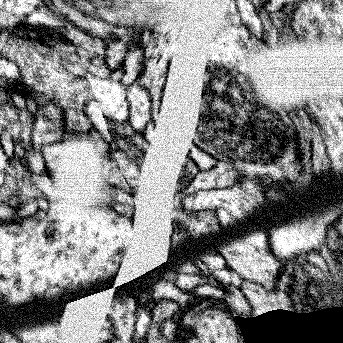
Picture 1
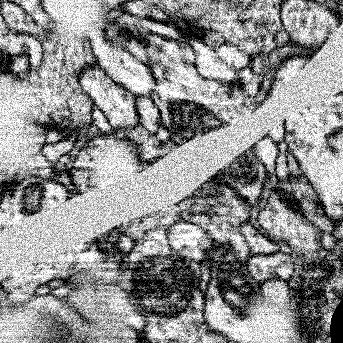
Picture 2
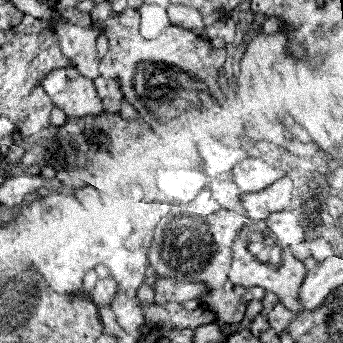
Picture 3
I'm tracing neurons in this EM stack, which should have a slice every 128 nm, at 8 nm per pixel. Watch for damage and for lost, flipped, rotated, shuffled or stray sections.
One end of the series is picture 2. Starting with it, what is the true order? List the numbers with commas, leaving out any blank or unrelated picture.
2, 3, 1

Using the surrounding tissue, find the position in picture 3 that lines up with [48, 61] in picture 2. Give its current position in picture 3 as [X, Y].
[9, 50]

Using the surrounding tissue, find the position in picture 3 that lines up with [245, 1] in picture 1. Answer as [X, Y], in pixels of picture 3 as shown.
[194, 9]

